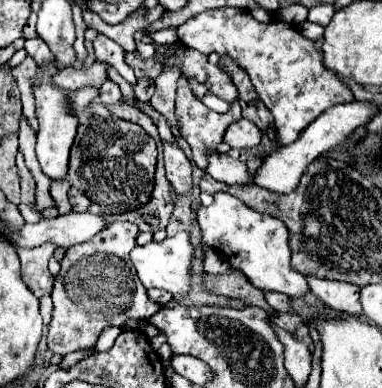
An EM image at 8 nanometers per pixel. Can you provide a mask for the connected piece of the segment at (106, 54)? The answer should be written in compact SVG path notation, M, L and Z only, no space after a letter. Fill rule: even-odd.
M99 35L99 37L93 41L93 49L95 49L97 61L115 67L115 69L121 73L121 77L131 83L131 87L137 85L137 77L135 77L133 69L131 69L131 67L125 63L125 59L123 59L123 57L125 57L125 51L123 51L115 41L111 41L111 39L105 37L105 35Z

